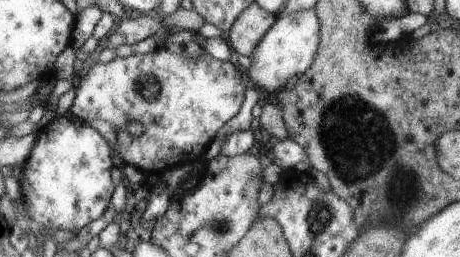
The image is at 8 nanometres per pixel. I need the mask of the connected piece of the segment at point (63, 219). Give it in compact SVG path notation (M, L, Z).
M63 114L53 118L37 131L37 139L29 157L22 167L20 180L21 199L27 203L25 215L38 225L54 230L81 231L87 224L99 219L111 201L113 195L113 179L111 179L111 149L107 141L97 133L85 120L79 120L71 114Z

